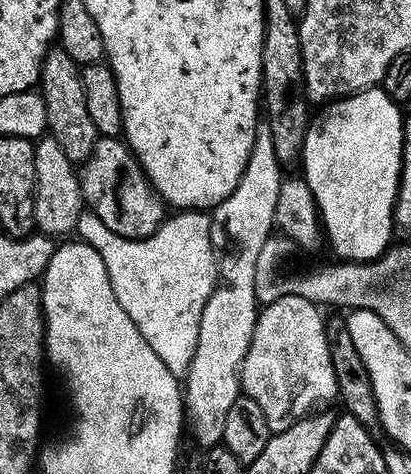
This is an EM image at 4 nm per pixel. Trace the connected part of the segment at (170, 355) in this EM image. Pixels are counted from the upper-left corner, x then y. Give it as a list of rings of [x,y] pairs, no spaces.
[[[182,210],[166,217],[161,223],[160,230],[156,230],[151,236],[146,238],[124,238],[115,232],[111,232],[111,228],[107,228],[107,224],[103,224],[103,220],[99,220],[99,216],[83,212],[79,216],[79,224],[75,231],[76,237],[82,242],[91,244],[91,248],[95,248],[95,252],[99,252],[99,256],[103,256],[103,265],[107,268],[107,276],[111,280],[111,288],[115,288],[115,300],[119,300],[119,304],[123,304],[123,312],[127,312],[127,316],[131,316],[131,320],[139,328],[139,332],[143,336],[143,340],[147,340],[147,344],[151,344],[151,348],[155,348],[155,356],[159,356],[159,360],[163,360],[163,364],[167,364],[167,368],[171,368],[171,372],[178,376],[184,375],[188,371],[193,353],[195,352],[195,344],[199,336],[199,316],[203,316],[203,304],[207,304],[207,300],[211,296],[211,292],[216,288],[219,281],[219,258],[213,249],[215,243],[211,233],[211,218],[208,213],[200,210]]]

